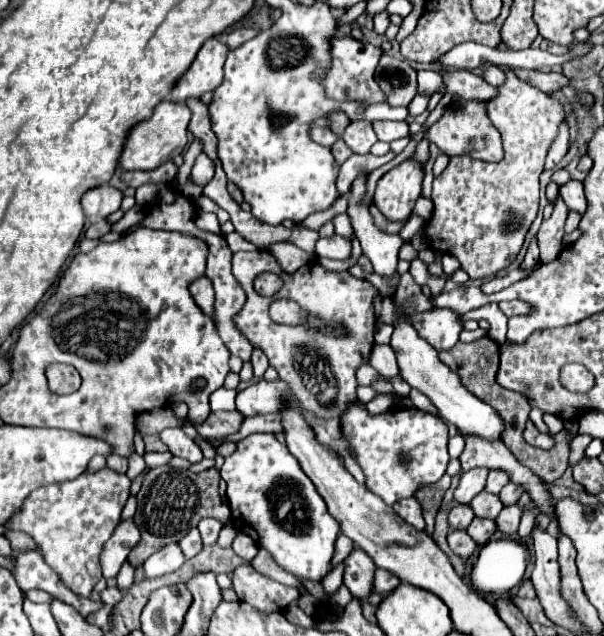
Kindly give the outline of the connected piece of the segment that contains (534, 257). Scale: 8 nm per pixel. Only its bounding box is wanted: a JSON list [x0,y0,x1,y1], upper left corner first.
[520,237,539,267]

